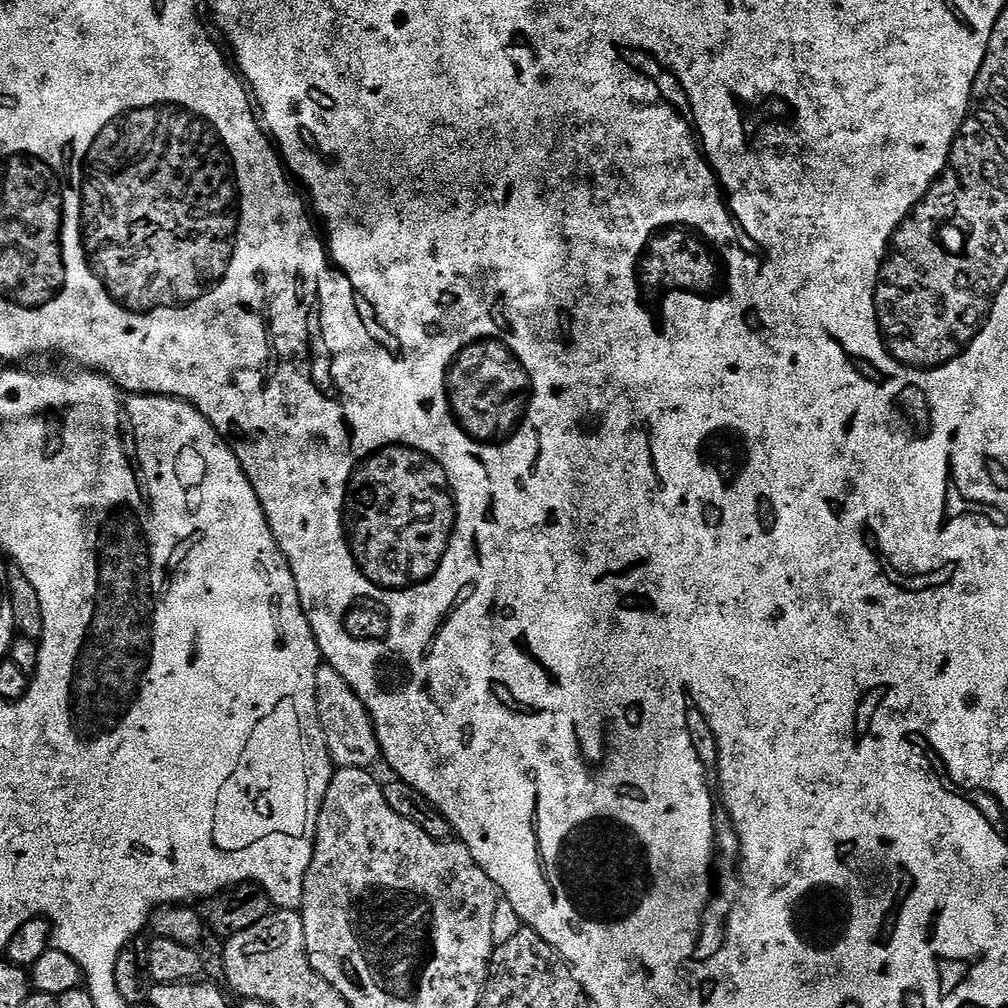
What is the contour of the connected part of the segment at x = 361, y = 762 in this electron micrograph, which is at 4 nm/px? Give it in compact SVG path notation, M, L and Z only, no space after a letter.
M321 663L316 672L316 701L318 702L318 718L326 738L328 753L332 755L332 762L336 768L367 768L373 767L375 760L381 759L380 743L376 737L376 728L372 724L370 714L358 698L354 690L328 664Z

